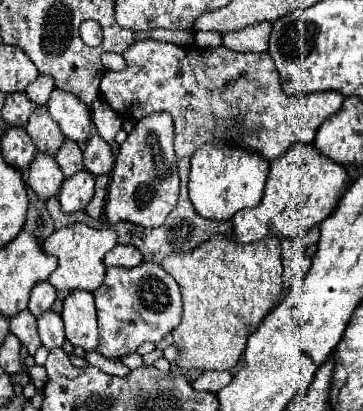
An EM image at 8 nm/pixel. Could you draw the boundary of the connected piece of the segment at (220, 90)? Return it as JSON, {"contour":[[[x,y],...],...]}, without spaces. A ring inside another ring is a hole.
{"contour":[[[138,41],[126,53],[128,67],[124,71],[106,71],[100,81],[100,99],[108,103],[122,119],[140,121],[142,117],[166,111],[176,123],[176,157],[192,157],[206,143],[230,143],[248,151],[256,151],[262,159],[278,159],[290,145],[312,143],[318,127],[340,111],[344,97],[340,93],[314,93],[298,99],[286,95],[280,87],[280,77],[274,67],[274,61],[268,53],[236,53],[224,45],[216,49],[200,47],[178,47],[158,41]],[[170,85],[170,93],[164,93],[162,87]]]}

